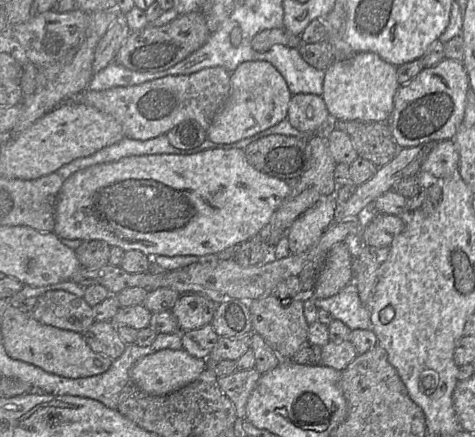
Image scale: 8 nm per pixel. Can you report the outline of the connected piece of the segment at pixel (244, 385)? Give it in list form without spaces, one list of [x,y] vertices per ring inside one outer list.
[[[251,368],[244,371],[237,370],[217,379],[221,391],[232,402],[238,421],[245,419],[247,400],[260,376],[261,374],[255,368]]]

